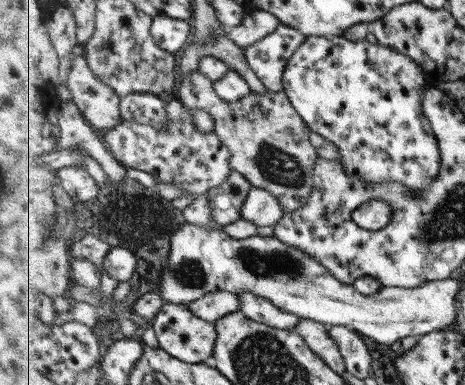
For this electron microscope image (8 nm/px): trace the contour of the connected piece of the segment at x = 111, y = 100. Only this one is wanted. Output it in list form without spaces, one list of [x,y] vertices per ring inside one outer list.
[[[86,57],[73,59],[64,83],[72,92],[73,102],[96,131],[105,132],[122,121],[122,97],[98,79]]]

